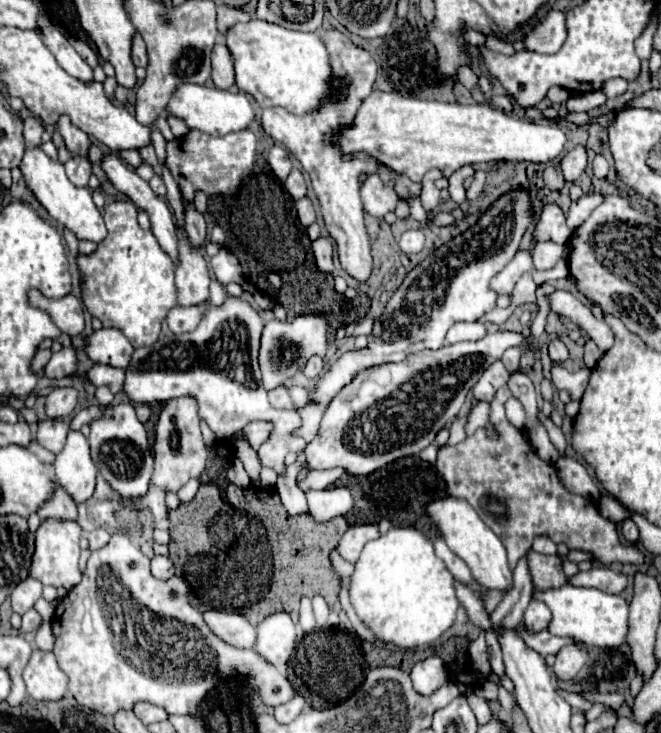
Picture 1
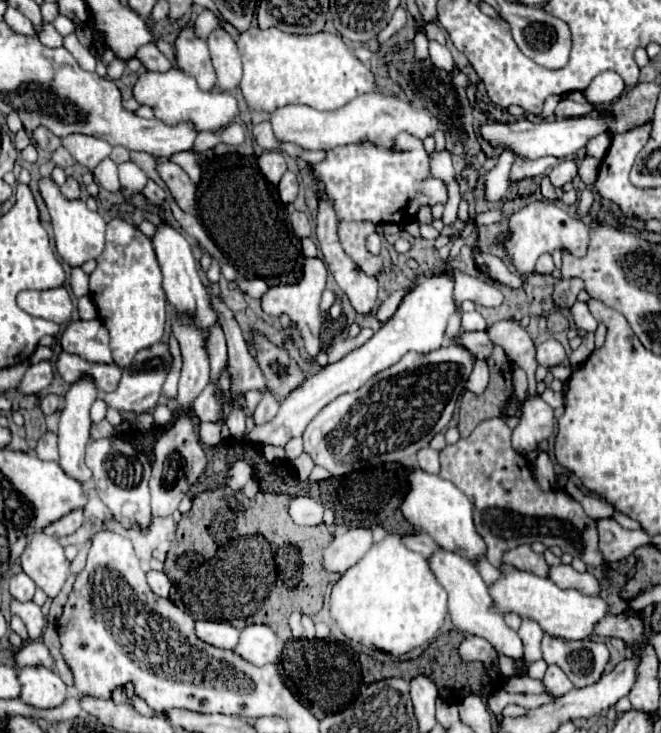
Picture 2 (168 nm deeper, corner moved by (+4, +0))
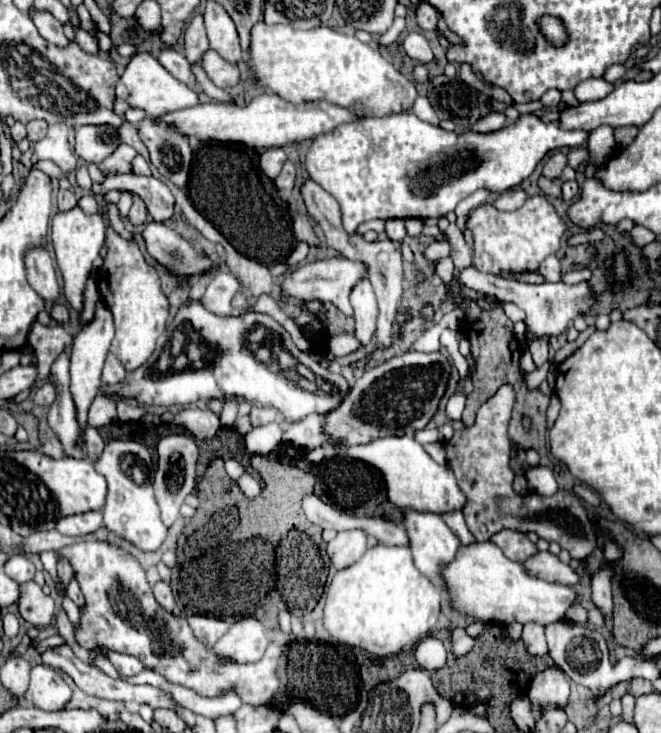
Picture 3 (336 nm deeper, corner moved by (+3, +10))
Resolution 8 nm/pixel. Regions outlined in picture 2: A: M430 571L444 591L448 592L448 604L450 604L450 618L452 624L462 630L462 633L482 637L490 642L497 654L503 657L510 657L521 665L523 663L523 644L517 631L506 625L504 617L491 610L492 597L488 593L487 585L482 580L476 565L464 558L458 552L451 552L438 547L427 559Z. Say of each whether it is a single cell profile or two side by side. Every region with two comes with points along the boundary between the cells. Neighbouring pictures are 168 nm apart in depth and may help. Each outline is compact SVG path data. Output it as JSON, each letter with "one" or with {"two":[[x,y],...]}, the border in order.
{"A":"one"}

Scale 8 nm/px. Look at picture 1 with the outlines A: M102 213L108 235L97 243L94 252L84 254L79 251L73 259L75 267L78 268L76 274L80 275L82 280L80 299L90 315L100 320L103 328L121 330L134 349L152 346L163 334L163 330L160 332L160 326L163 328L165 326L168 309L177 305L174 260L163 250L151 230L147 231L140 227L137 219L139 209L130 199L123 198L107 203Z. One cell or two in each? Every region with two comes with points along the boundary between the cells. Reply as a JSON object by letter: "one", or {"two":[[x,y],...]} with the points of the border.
{"A":"one"}

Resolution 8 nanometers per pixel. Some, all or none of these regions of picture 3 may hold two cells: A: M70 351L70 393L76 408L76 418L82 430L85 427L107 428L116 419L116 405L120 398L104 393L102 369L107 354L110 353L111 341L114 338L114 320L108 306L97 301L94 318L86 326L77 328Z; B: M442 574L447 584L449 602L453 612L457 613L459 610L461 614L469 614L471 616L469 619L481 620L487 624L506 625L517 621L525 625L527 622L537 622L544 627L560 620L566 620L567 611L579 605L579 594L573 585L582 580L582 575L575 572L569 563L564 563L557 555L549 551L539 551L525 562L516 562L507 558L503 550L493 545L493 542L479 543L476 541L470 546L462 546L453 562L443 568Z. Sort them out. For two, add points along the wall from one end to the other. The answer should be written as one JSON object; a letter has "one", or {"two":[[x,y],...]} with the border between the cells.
{"A":{"two":[[102,392],[92,400],[88,408],[88,426]]},"B":{"two":[[522,562],[537,577],[572,585]]}}

